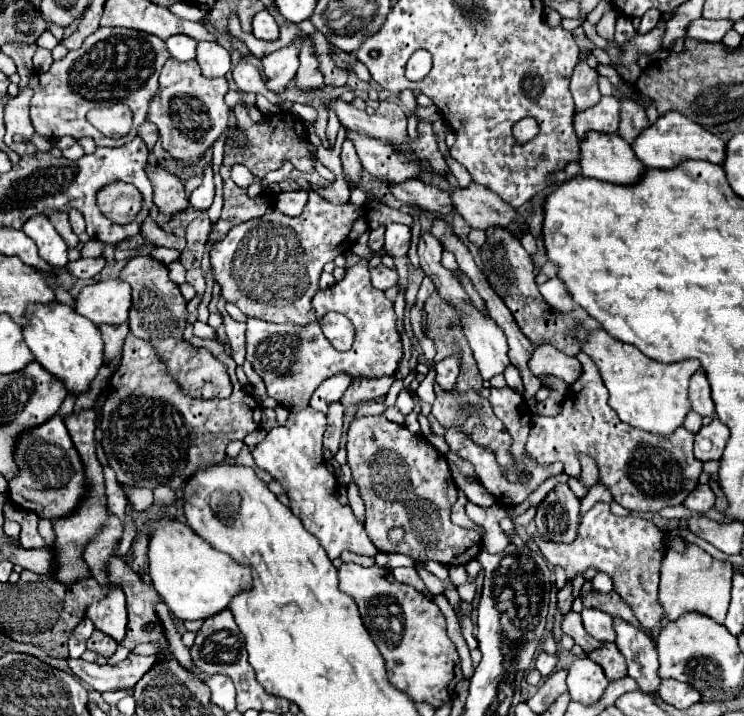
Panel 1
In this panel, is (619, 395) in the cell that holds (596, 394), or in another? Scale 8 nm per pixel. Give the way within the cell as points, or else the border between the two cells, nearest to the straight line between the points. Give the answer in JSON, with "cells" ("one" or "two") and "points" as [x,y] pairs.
{"cells":"two","points":[[588,356],[593,358],[608,389],[610,406],[616,411],[622,422],[639,430]]}

